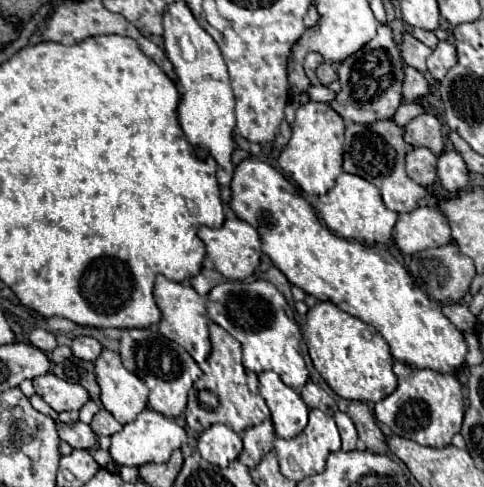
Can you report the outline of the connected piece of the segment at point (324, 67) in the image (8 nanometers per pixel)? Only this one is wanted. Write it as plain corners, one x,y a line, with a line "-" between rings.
322,62
320,66
318,66
318,70
316,70
316,76
318,76
318,80
324,84
324,86
328,86
330,82
334,82
338,76
336,76
336,70
334,70
334,66
332,64
328,64
328,62

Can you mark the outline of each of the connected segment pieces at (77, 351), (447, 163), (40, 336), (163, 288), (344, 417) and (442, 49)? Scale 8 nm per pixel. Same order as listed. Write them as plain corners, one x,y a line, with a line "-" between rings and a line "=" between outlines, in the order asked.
76,336
72,340
72,352
80,360
96,360
100,356
100,352
102,352
102,346
92,336
=
446,150
438,156
438,176
448,192
458,192
468,184
468,168
458,150
=
34,328
30,332
30,344
44,350
44,352
52,352
58,346
56,336
52,332
48,332
48,330
42,330
42,328
=
156,276
154,284
154,298
162,312
162,320
158,330
172,342
184,346
188,354
200,364
210,354
209,318
206,312
207,297
201,296
192,288
180,282
172,282
166,276
=
336,412
334,420
336,420
340,436
342,436
342,450
354,450
356,442
358,442
358,432
356,432
352,418
346,412
=
438,42
428,58
428,70
436,80
442,80
446,72
456,64
456,48
450,42

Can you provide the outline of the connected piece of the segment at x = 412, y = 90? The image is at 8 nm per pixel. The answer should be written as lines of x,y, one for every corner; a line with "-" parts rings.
406,68
406,78
404,78
404,86
402,86
402,98
406,102
416,102
418,98
422,98
428,92
428,82
426,78
414,70
414,68

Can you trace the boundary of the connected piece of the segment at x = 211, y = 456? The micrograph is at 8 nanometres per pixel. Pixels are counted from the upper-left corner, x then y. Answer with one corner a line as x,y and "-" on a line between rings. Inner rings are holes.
212,424
200,436
200,454
204,460
224,468
242,452
242,438
226,424

